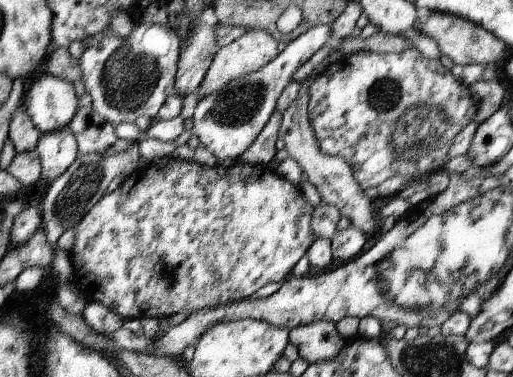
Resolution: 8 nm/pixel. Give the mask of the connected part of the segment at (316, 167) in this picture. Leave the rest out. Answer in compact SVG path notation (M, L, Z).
M318 72L301 82L297 98L285 110L278 138L283 140L289 156L299 164L303 174L307 176L307 181L315 186L321 199L337 208L341 212L342 217L349 218L351 226L361 228L367 236L371 236L373 230L375 230L373 200L365 195L364 190L355 181L353 172L345 160L321 153L315 137L315 130L310 126L310 121L308 120L308 104L311 98L311 90L309 88L319 78L319 75L320 73Z

